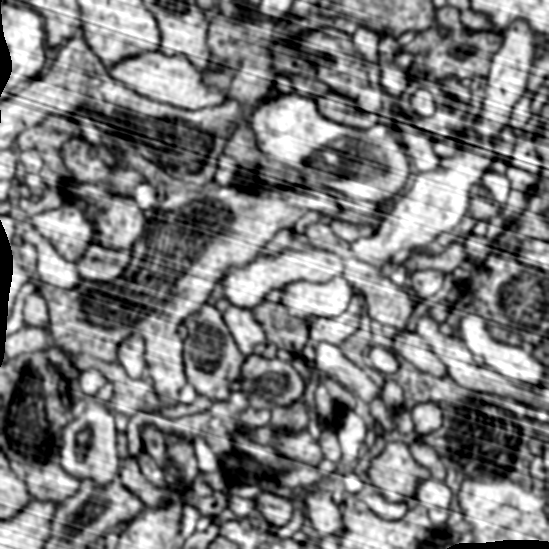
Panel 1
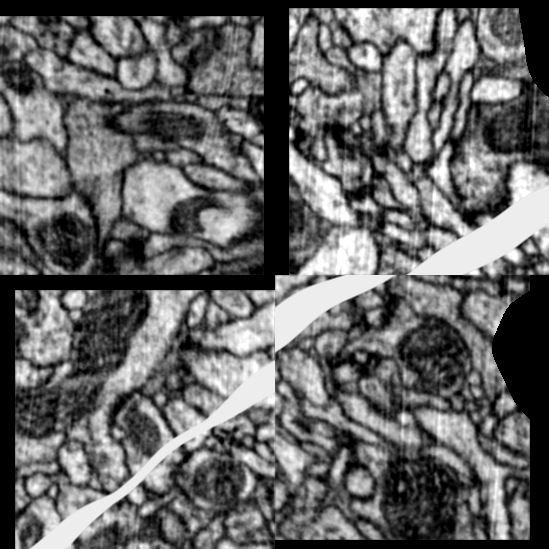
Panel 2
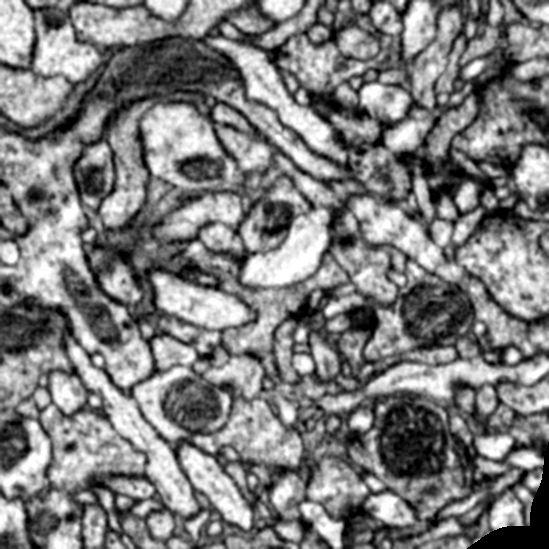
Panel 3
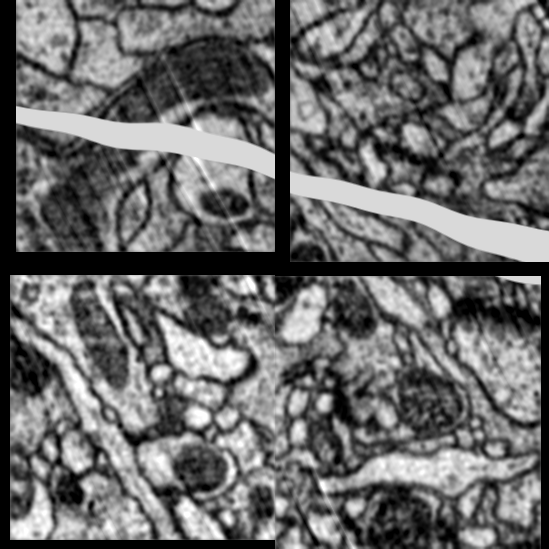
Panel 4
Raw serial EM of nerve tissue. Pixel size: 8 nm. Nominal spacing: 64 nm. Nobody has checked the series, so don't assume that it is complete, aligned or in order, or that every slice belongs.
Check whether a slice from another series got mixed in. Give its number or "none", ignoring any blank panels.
none

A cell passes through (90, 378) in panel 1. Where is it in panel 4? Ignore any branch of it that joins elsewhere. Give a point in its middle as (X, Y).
(43, 468)

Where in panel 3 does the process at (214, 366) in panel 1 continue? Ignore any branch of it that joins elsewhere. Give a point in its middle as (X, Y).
(54, 267)

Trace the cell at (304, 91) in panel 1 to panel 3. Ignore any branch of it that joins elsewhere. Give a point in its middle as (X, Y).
(224, 114)

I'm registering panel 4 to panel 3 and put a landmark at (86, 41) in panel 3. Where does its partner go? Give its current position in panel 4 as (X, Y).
(133, 50)

